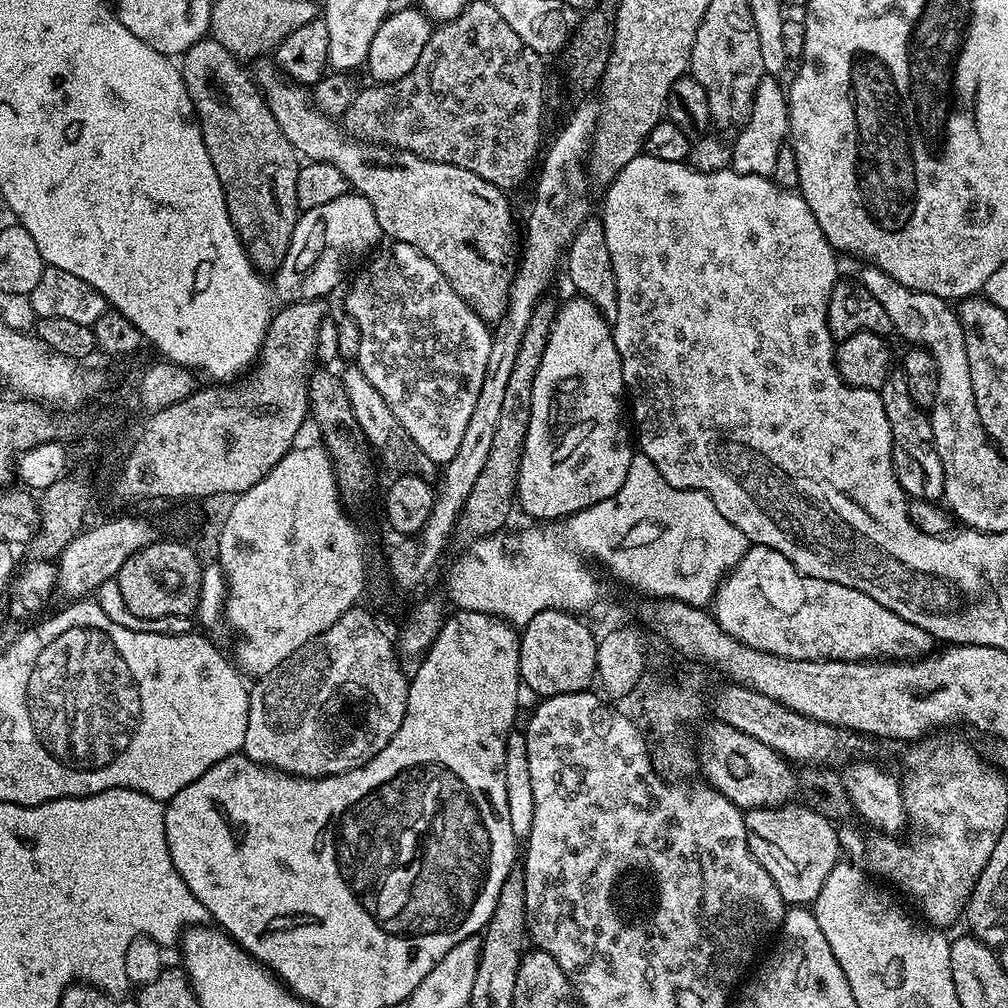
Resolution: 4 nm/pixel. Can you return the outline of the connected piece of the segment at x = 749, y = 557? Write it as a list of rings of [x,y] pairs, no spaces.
[[[752,544],[748,552],[737,562],[727,576],[716,586],[710,611],[718,626],[746,646],[762,650],[766,654],[778,654],[795,660],[918,660],[933,651],[934,641],[922,626],[906,622],[886,610],[882,602],[874,602],[870,594],[854,590],[854,586],[842,586],[813,576],[803,576],[792,565],[786,554],[770,550],[770,546]]]

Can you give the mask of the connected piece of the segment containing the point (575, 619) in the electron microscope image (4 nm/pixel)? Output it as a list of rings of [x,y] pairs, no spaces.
[[[547,608],[534,618],[519,633],[520,679],[523,687],[537,692],[537,697],[557,696],[582,692],[593,687],[596,680],[597,637],[583,624],[579,615]]]

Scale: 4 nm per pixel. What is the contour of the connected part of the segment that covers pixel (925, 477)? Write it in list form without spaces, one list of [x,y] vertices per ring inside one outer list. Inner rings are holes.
[[[894,370],[878,391],[882,398],[882,410],[886,410],[886,422],[890,422],[894,474],[902,490],[912,500],[939,501],[944,494],[942,458],[938,458],[938,450],[934,446],[934,430],[929,413],[919,408],[912,397],[909,373]]]

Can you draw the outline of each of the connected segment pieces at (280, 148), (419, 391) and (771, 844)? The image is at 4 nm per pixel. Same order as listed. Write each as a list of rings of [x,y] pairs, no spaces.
[[[205,38],[190,46],[179,65],[180,78],[188,91],[191,111],[204,139],[204,149],[206,154],[210,154],[212,170],[218,174],[220,190],[226,198],[228,221],[236,227],[239,243],[244,245],[244,255],[252,263],[253,269],[272,274],[286,258],[295,224],[302,213],[296,197],[302,160],[294,146],[286,142],[282,126],[274,122],[274,114],[270,114],[264,93],[260,91],[249,69],[247,72],[243,67],[247,68],[235,54],[226,50],[226,46],[222,46],[214,38]]]
[[[405,244],[387,246],[355,273],[356,281],[344,300],[347,315],[358,322],[360,331],[355,363],[370,378],[374,390],[386,398],[386,406],[414,438],[418,450],[443,466],[458,451],[474,402],[478,402],[492,332],[486,321],[458,298],[454,286],[426,254]]]
[[[789,802],[778,808],[747,809],[744,821],[750,854],[774,878],[785,905],[811,905],[818,898],[818,890],[822,890],[822,882],[830,878],[830,870],[842,860],[837,825],[800,802]]]

